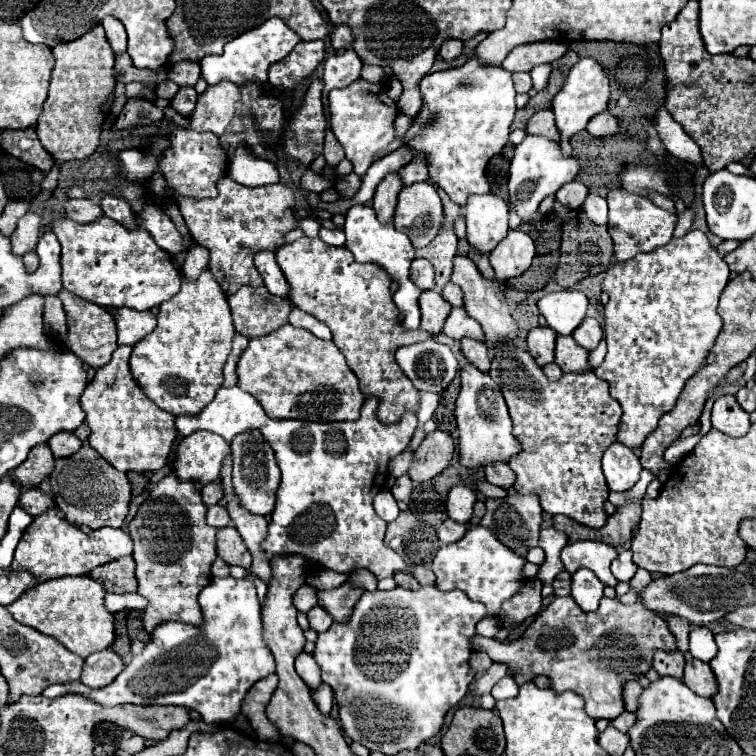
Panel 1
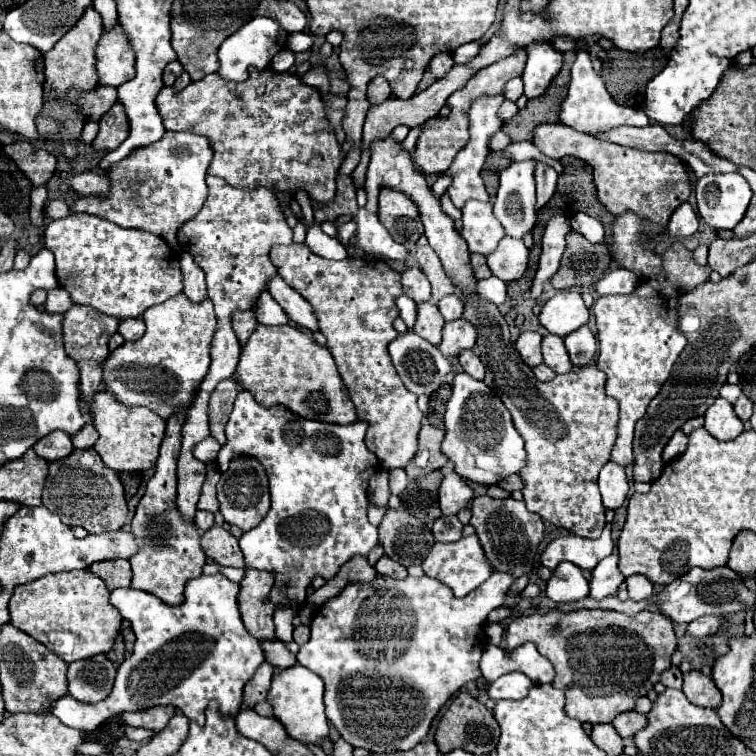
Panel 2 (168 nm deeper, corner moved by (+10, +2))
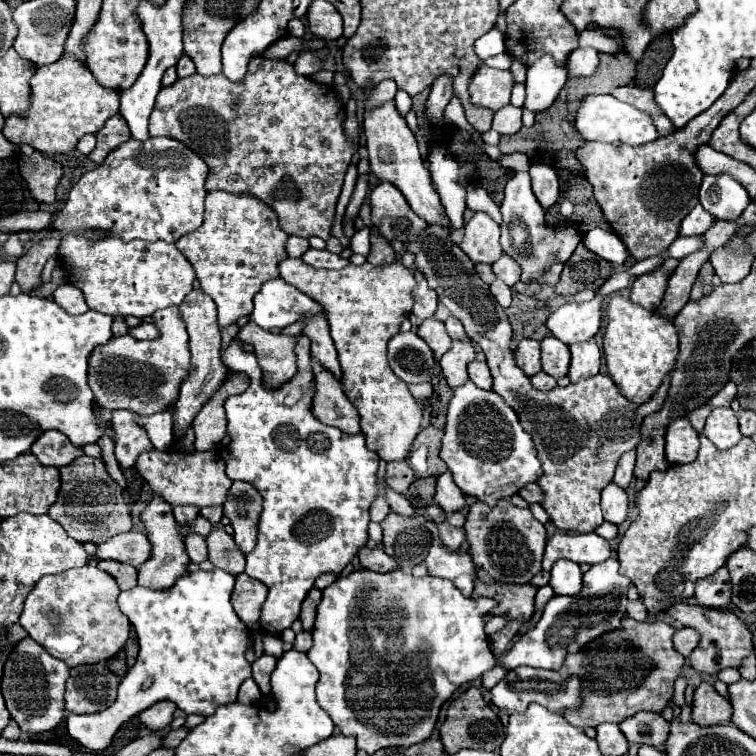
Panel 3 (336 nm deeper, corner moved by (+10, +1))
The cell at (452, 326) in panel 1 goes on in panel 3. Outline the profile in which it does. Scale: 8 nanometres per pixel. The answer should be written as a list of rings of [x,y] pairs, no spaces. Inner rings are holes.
[[[452,341],[450,351],[440,359],[440,367],[444,371],[446,383],[456,389],[468,381],[468,363],[474,361],[474,347],[468,341]]]

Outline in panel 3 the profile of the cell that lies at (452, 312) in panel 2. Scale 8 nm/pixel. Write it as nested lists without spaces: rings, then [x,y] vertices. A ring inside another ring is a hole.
[[[450,317],[450,319],[446,321],[446,331],[448,331],[448,335],[450,335],[452,339],[468,339],[462,323],[460,323],[456,317]]]

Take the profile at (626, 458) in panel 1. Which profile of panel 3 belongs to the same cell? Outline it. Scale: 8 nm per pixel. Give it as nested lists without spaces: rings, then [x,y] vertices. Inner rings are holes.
[[[610,483],[606,487],[606,491],[602,491],[602,511],[604,511],[604,521],[620,525],[628,515],[626,491],[620,489],[618,485]]]

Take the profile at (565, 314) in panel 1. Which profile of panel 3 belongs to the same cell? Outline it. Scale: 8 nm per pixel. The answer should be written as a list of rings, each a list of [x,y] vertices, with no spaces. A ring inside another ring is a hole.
[[[614,273],[606,281],[606,285],[594,295],[592,301],[562,305],[546,321],[550,333],[554,337],[558,337],[566,345],[592,339],[600,331],[602,303],[606,301],[606,297],[610,293],[614,293],[616,289],[626,287],[626,283],[628,283],[628,275],[626,273]]]

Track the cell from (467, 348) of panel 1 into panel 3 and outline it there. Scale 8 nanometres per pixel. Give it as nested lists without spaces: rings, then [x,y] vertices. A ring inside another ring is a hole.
[[[472,361],[468,365],[468,375],[470,375],[470,381],[480,387],[480,389],[492,389],[492,375],[490,375],[490,369],[484,361]]]

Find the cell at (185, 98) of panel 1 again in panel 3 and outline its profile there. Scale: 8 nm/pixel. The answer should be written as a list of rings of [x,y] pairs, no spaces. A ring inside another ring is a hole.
[[[186,53],[180,57],[180,61],[178,61],[176,69],[178,69],[178,77],[188,77],[188,75],[196,73],[196,69],[194,69],[194,63],[192,63],[192,59],[190,59]]]

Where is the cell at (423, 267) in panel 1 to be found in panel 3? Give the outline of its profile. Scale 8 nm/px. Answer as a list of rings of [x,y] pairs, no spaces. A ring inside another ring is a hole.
[[[426,281],[418,283],[418,287],[414,289],[414,309],[412,309],[412,313],[420,321],[424,321],[424,319],[434,317],[436,307],[438,307],[438,295],[436,295],[436,291],[430,289],[426,285]]]

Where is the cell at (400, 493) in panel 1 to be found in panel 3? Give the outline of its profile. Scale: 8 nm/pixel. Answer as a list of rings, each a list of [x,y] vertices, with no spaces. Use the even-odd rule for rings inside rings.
[[[406,461],[388,463],[388,469],[386,469],[386,485],[390,485],[394,491],[404,493],[412,485],[414,479],[416,479],[414,477],[414,471],[412,471],[412,467]]]

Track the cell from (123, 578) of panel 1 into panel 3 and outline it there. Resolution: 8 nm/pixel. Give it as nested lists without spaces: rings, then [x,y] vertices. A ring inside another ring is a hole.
[[[98,561],[98,567],[110,573],[122,591],[132,589],[136,585],[136,569],[132,565],[126,565],[120,561]]]

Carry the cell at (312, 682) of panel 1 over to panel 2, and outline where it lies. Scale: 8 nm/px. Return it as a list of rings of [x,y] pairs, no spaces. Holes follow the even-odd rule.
[[[262,642],[260,644],[264,654],[266,654],[266,660],[272,664],[272,666],[278,666],[278,668],[292,668],[296,666],[296,656],[286,648],[284,642]]]

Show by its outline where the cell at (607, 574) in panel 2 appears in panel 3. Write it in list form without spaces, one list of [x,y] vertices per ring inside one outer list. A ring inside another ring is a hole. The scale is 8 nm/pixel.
[[[606,559],[600,565],[592,565],[586,571],[582,591],[574,597],[554,595],[534,625],[532,631],[522,635],[514,647],[498,657],[498,663],[506,669],[516,669],[520,665],[530,665],[536,669],[562,669],[566,653],[578,653],[588,643],[604,635],[604,631],[622,629],[622,619],[626,615],[630,579],[618,573],[618,559]]]

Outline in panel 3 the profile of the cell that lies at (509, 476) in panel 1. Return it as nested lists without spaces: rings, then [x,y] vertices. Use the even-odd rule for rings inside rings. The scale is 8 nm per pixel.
[[[530,483],[528,487],[524,487],[524,489],[520,491],[520,497],[526,499],[528,503],[542,503],[542,499],[544,499],[542,489],[538,487],[538,483]]]

